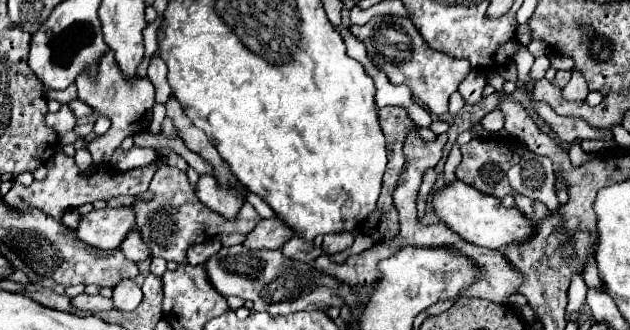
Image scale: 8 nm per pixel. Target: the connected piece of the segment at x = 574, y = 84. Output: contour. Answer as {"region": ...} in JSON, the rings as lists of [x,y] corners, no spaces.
{"region":[[[573,71],[571,81],[563,89],[563,93],[577,93],[577,99],[585,99],[587,97],[589,89],[587,89],[587,83],[585,83],[585,79],[583,79],[583,75],[579,71]]]}

